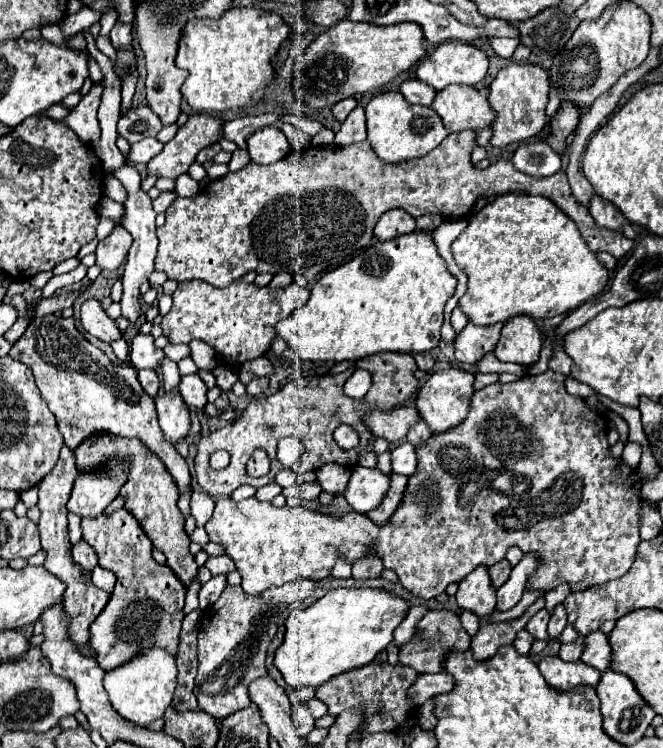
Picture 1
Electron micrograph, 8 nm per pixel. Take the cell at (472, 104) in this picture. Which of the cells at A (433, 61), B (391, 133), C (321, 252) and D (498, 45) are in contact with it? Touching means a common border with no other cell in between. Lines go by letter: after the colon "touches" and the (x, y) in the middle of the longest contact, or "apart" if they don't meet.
A: touches (456, 83)
B: touches (440, 118)
C: touches (462, 131)
D: apart

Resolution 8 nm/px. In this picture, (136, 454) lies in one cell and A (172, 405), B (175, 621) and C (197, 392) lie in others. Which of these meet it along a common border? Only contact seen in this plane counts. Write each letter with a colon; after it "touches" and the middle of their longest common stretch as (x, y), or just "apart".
A: apart
B: touches (139, 525)
C: apart

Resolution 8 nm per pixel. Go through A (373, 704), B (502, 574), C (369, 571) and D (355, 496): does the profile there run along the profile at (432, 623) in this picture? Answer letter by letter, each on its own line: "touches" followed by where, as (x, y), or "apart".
A: touches (409, 667)
B: apart
C: apart
D: apart

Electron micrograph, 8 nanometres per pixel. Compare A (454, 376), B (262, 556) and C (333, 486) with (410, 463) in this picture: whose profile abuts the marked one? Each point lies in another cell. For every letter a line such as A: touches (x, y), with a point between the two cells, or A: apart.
A: apart
B: touches (417, 462)
C: apart

